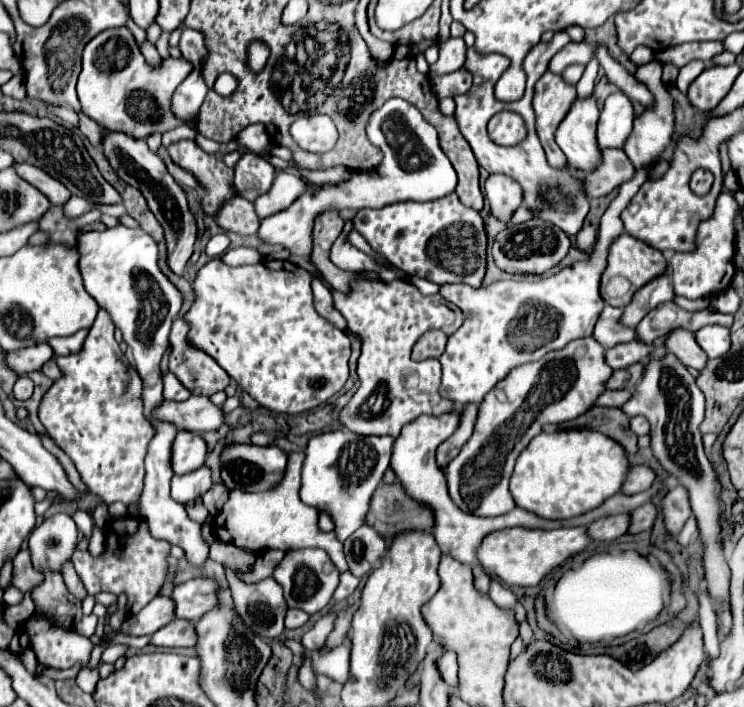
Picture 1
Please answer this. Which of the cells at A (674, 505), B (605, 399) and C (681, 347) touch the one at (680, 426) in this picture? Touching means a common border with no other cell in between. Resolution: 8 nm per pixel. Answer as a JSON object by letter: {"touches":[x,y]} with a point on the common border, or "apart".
{"A":{"touches":[688,495]},"B":{"touches":[628,400]},"C":{"touches":[677,358]}}

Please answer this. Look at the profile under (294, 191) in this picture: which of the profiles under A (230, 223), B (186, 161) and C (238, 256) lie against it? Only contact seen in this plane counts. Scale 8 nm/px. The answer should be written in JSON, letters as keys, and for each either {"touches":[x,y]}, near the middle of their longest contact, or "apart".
{"A":{"touches":[255,211]},"B":"apart","C":"apart"}

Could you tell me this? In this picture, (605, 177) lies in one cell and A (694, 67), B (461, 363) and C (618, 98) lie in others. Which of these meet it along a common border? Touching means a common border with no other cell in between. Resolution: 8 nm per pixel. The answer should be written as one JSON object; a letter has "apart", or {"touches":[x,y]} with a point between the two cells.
{"A":"apart","B":{"touches":[627,180]},"C":{"touches":[612,147]}}

